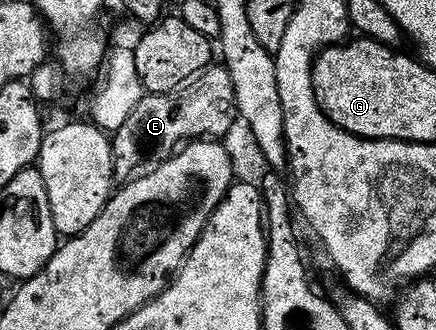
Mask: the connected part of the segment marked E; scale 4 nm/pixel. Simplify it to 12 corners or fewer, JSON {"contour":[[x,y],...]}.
{"contour":[[213,63],[149,92],[111,133],[112,179],[137,180],[185,142],[237,120]]}

